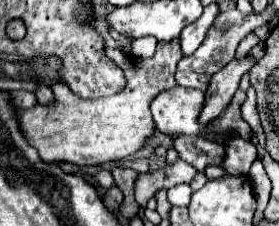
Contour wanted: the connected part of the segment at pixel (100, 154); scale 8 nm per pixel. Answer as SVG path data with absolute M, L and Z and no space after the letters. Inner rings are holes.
M180 40L158 42L156 54L152 58L146 58L146 60L130 56L130 54L124 54L118 48L106 48L106 56L112 62L116 62L118 68L124 70L126 88L122 92L118 92L114 96L106 96L106 98L82 100L82 98L74 96L70 88L54 84L54 88L52 88L54 98L56 98L54 106L46 108L46 106L38 104L38 106L34 106L30 110L20 112L22 132L26 134L28 142L42 154L42 160L46 160L46 162L72 162L72 164L102 164L102 162L110 162L110 160L122 160L122 158L138 152L140 148L144 148L146 140L154 136L156 124L154 124L152 114L150 114L150 104L152 104L154 96L158 96L158 92L172 90L176 86L174 72L176 72L176 64L182 60Z

